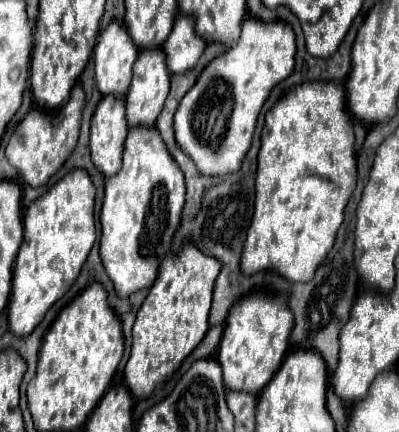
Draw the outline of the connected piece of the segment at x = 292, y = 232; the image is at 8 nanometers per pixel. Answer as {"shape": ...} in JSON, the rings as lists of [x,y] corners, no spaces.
{"shape":[[[306,82],[296,86],[294,90],[290,90],[284,98],[280,98],[265,115],[265,126],[262,130],[262,146],[258,152],[257,170],[256,170],[256,200],[254,200],[254,216],[252,216],[252,224],[248,228],[248,236],[244,242],[244,250],[242,250],[242,258],[240,258],[240,270],[242,274],[250,276],[262,270],[274,270],[280,276],[284,276],[286,280],[292,282],[308,282],[314,278],[316,268],[320,266],[320,262],[328,256],[328,252],[334,246],[336,240],[336,232],[344,222],[344,208],[348,204],[348,198],[354,190],[356,184],[356,158],[354,158],[354,124],[350,114],[346,112],[344,106],[344,86],[340,82]]]}

